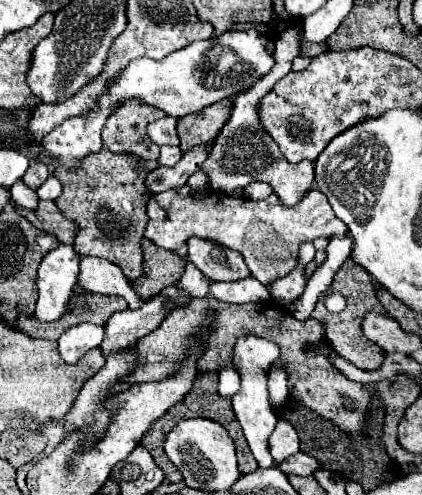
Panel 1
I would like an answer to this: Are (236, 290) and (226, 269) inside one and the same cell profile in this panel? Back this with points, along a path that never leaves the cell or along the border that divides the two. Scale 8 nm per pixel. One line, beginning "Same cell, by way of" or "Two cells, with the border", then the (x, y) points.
Two cells, with the border (210, 282), (236, 281), (246, 279), (250, 276)

